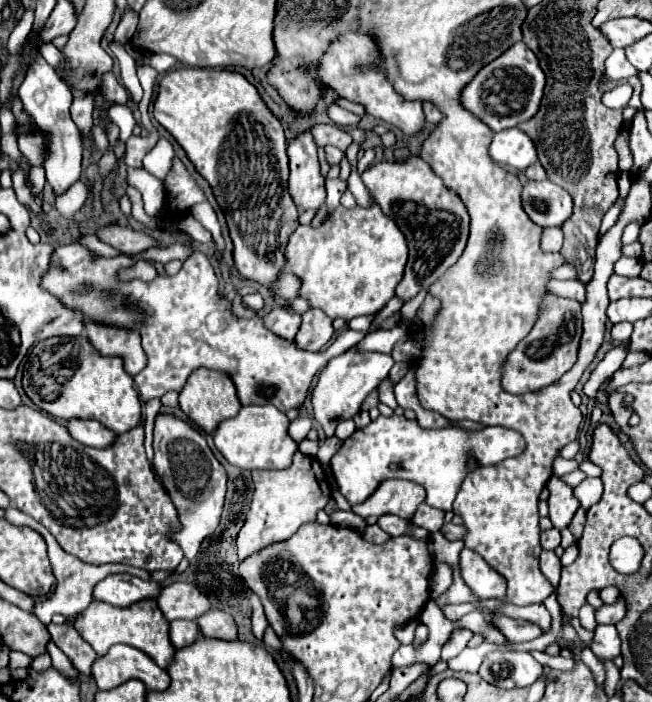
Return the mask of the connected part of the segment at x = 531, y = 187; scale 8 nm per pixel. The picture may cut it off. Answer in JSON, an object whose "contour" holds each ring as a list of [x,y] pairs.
{"contour":[[[528,181],[522,187],[522,207],[540,227],[560,227],[572,215],[572,197],[552,181]]]}

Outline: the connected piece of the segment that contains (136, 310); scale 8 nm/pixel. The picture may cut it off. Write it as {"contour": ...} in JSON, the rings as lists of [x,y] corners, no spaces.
{"contour":[[[173,222],[167,230],[171,233],[176,232],[184,240],[182,244],[192,250],[190,257],[184,261],[182,269],[174,277],[158,277],[158,281],[148,281],[148,283],[146,281],[118,283],[116,281],[118,269],[130,267],[134,263],[130,257],[120,255],[120,257],[114,257],[114,259],[106,259],[106,257],[92,259],[88,249],[84,245],[80,245],[78,241],[74,241],[74,243],[68,243],[68,245],[60,245],[54,251],[52,261],[54,261],[54,265],[60,265],[62,271],[52,269],[42,279],[44,289],[48,289],[52,295],[56,295],[66,307],[80,309],[84,313],[84,317],[102,321],[106,325],[116,325],[116,327],[126,327],[126,329],[136,329],[136,331],[138,331],[138,325],[140,325],[142,347],[146,349],[148,365],[134,377],[134,383],[136,383],[136,389],[144,401],[148,401],[152,397],[162,397],[166,391],[180,391],[184,387],[188,375],[194,369],[208,367],[208,369],[226,371],[232,377],[234,385],[238,387],[238,397],[240,397],[242,405],[272,403],[282,413],[286,413],[288,409],[300,409],[306,401],[306,395],[310,391],[314,375],[328,363],[328,359],[344,353],[346,349],[360,343],[370,333],[370,331],[344,329],[340,333],[340,337],[328,347],[328,351],[308,353],[308,351],[296,349],[294,341],[286,341],[286,339],[280,339],[274,333],[270,333],[262,325],[262,319],[258,315],[250,321],[234,317],[232,311],[230,311],[230,303],[224,297],[218,295],[218,289],[216,289],[218,281],[216,281],[216,275],[214,275],[214,269],[212,269],[208,257],[198,247],[193,246],[191,237],[180,231],[176,227],[176,222]]]}

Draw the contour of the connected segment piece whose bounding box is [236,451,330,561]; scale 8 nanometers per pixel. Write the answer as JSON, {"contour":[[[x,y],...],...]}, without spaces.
{"contour":[[[300,451],[294,453],[292,465],[288,469],[252,471],[252,481],[252,505],[246,513],[246,523],[236,537],[240,561],[262,551],[266,545],[286,541],[292,533],[296,533],[300,525],[316,521],[316,513],[330,501],[330,483],[324,469],[320,467],[320,461],[316,457],[306,457]]]}

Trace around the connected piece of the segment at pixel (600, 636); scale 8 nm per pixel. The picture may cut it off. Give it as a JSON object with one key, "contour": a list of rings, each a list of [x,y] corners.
{"contour":[[[598,625],[594,639],[588,645],[598,659],[614,659],[620,653],[620,637],[614,625]]]}

